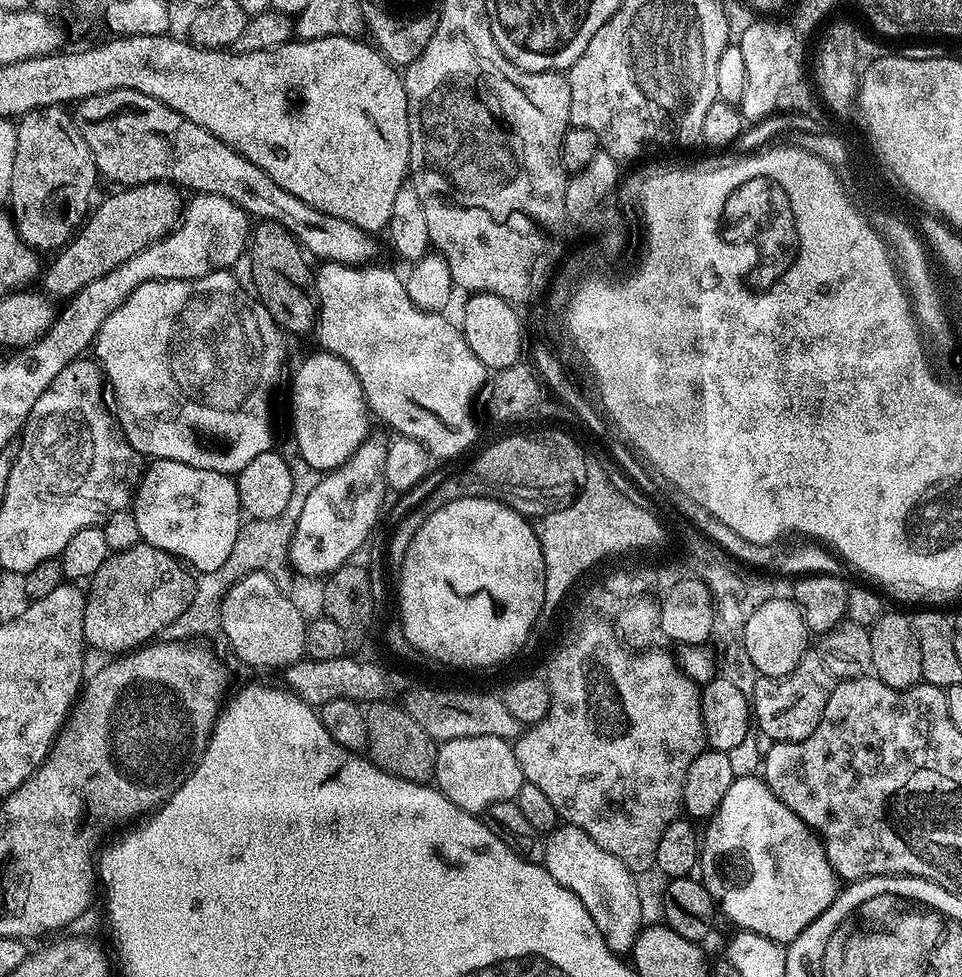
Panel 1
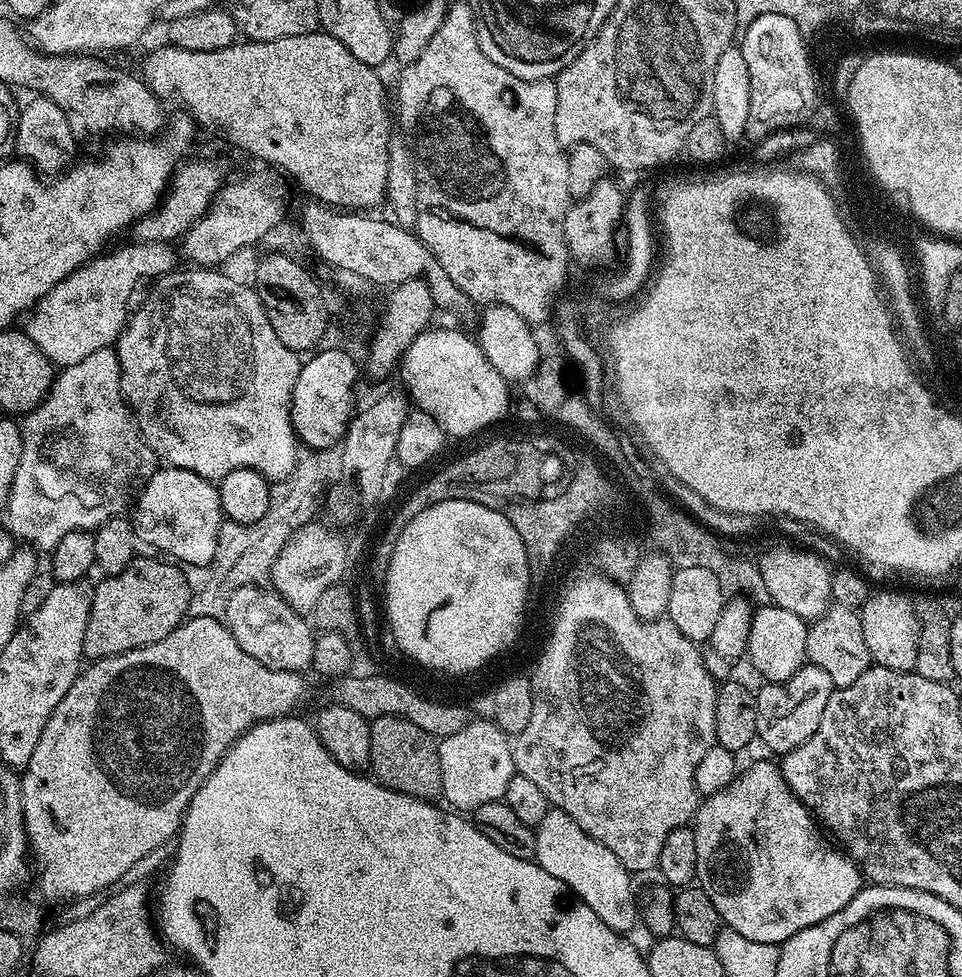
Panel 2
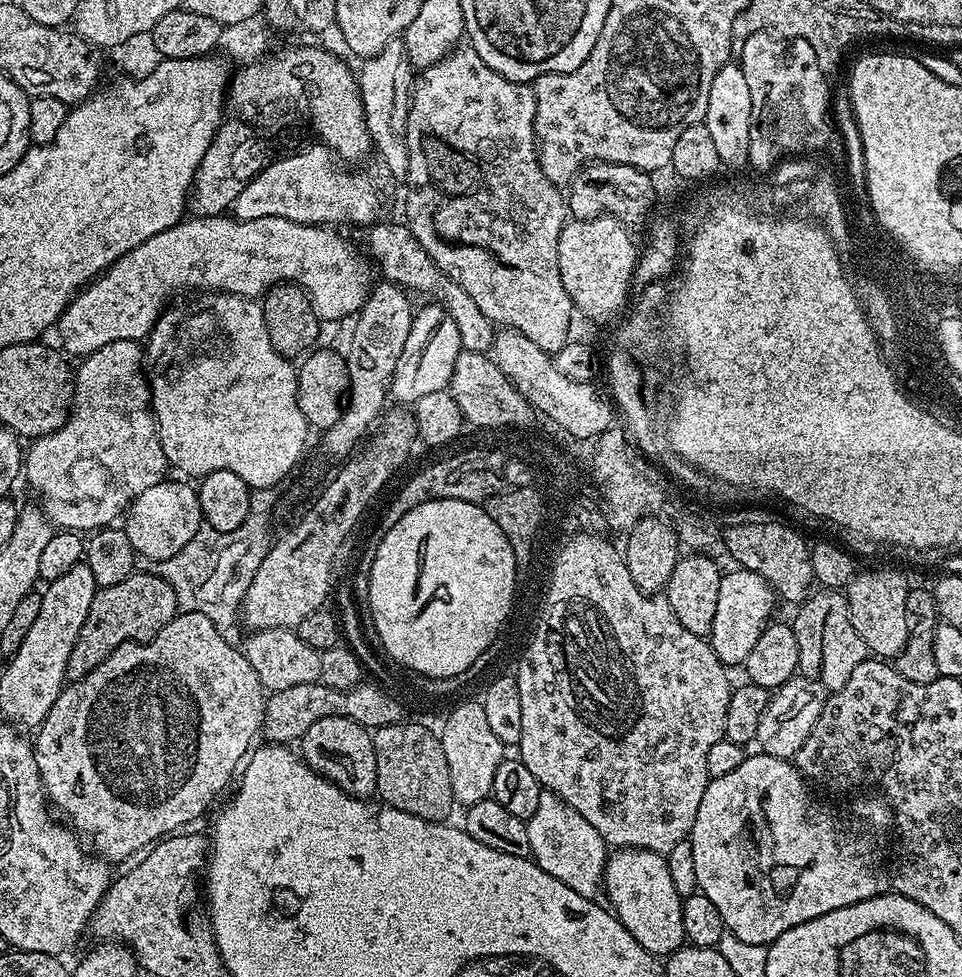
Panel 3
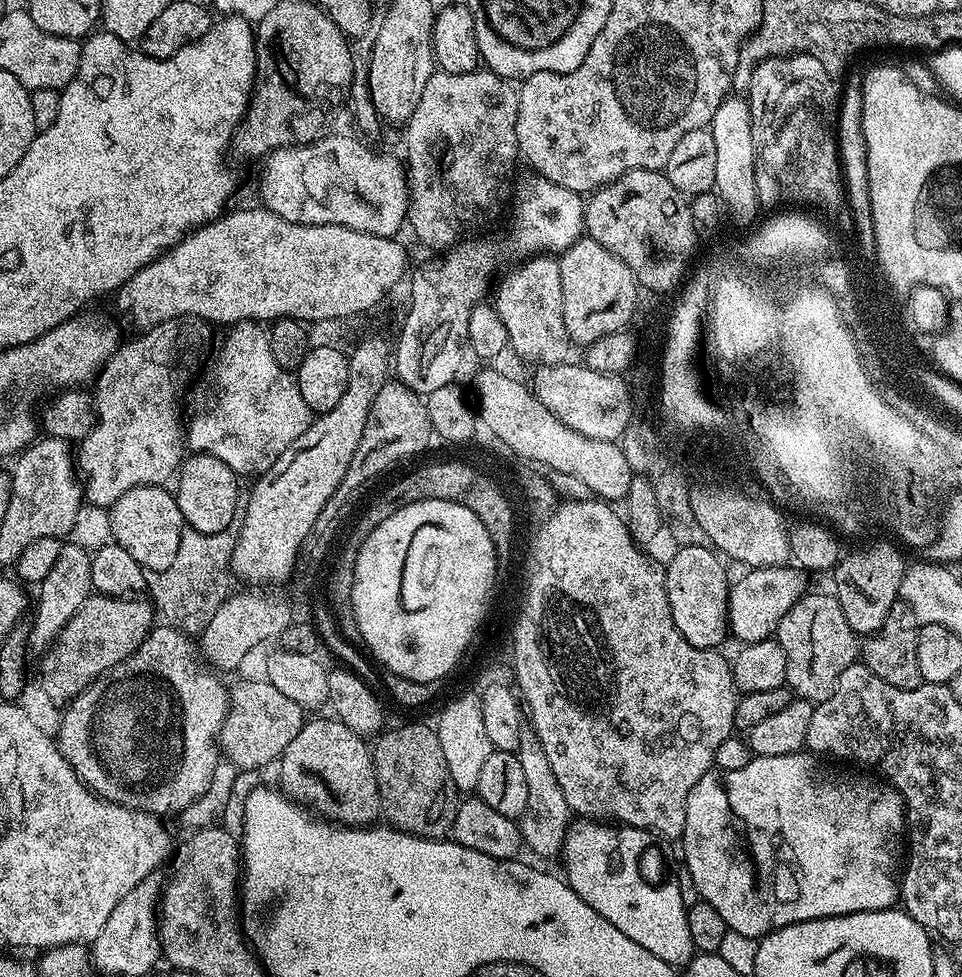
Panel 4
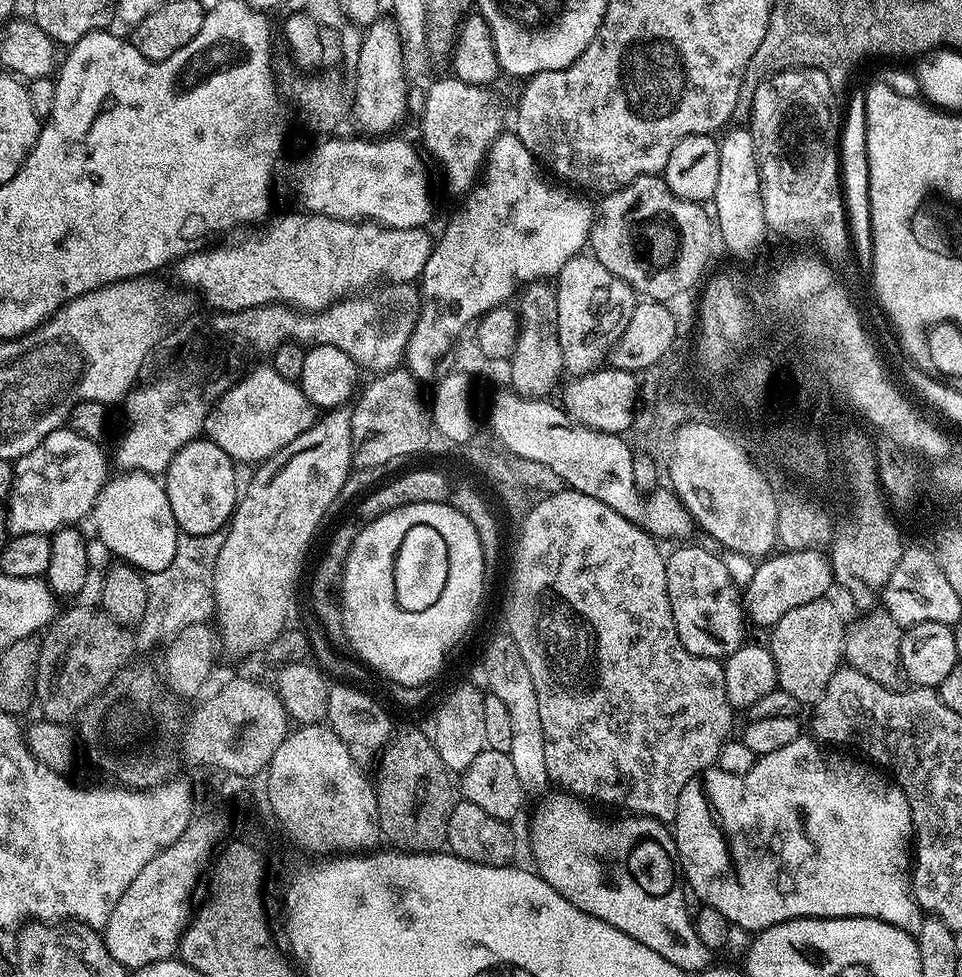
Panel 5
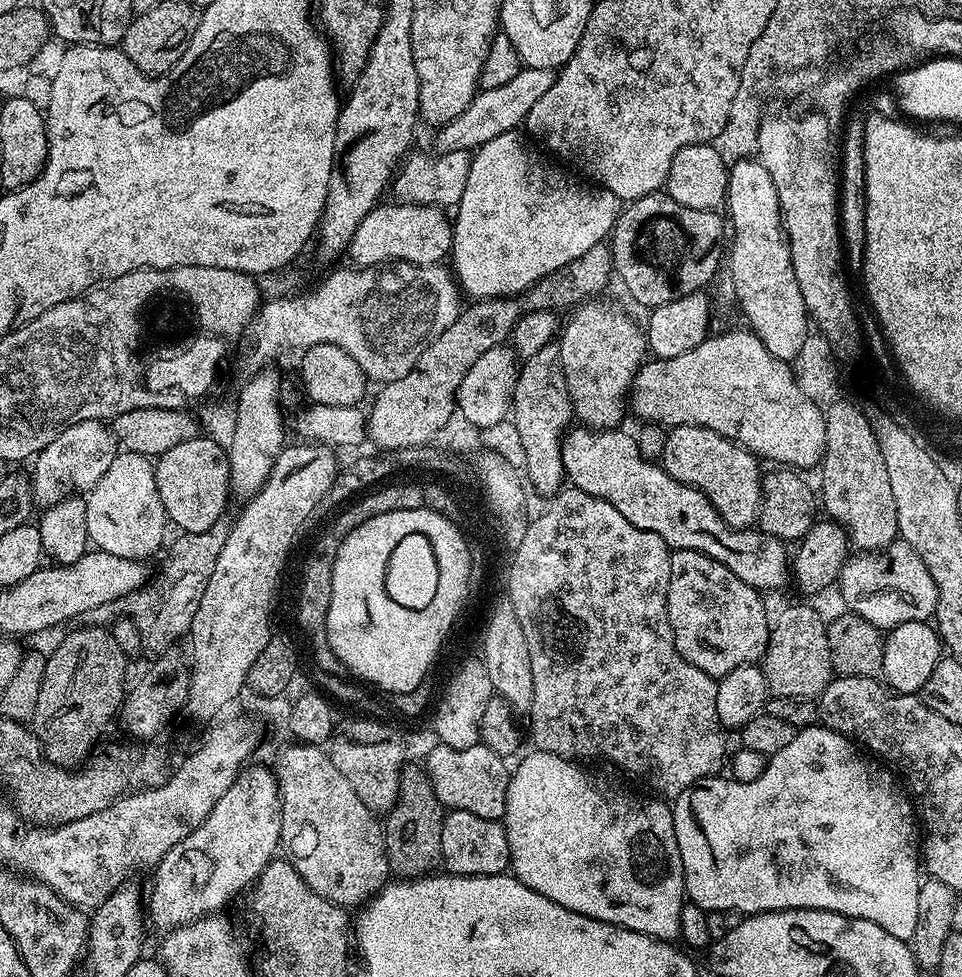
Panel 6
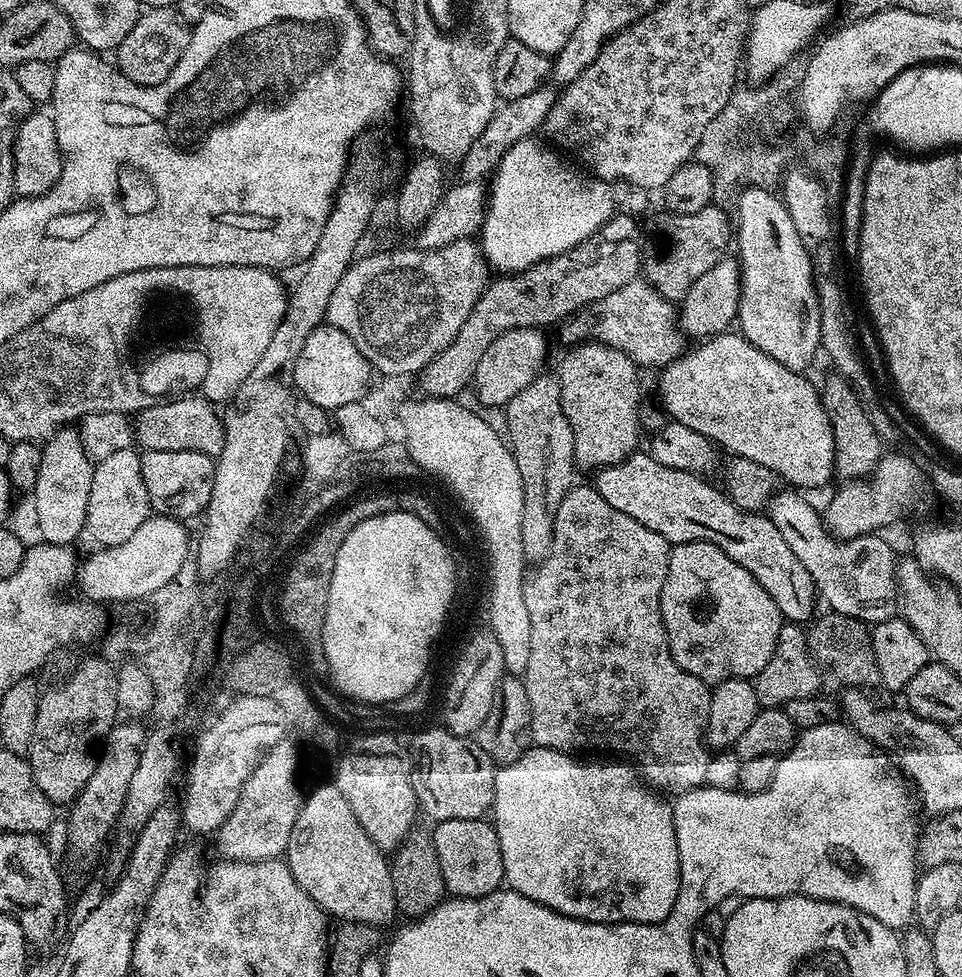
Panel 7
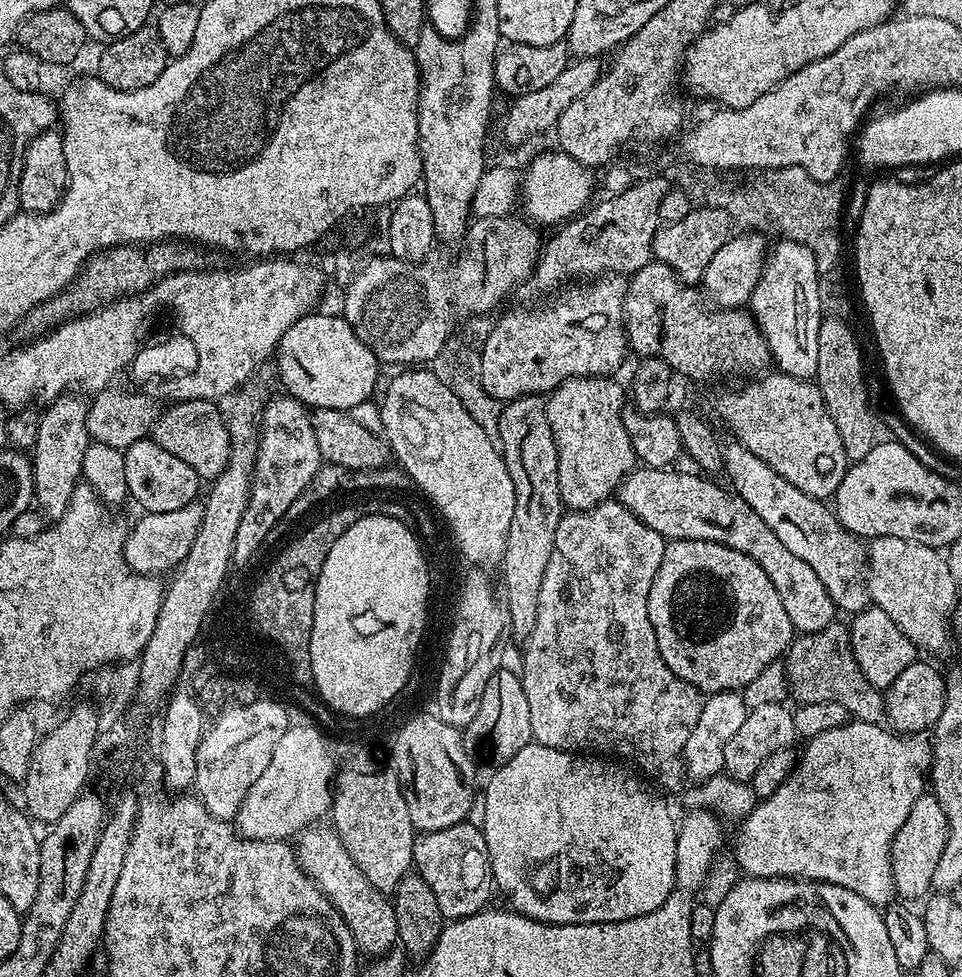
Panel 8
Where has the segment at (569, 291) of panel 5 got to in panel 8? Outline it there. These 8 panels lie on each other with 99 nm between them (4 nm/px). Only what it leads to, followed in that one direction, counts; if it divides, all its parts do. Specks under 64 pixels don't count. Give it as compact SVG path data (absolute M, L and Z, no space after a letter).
M571 376L547 397L546 414L558 446L558 490L565 509L585 512L598 506L637 467L636 451L624 425L625 407L625 385L607 376Z

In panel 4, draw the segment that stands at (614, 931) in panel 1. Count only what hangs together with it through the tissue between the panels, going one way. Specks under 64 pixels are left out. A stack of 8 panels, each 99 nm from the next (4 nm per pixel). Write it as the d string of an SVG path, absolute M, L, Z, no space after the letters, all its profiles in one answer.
M525 730L519 738L519 761L525 771L526 790L529 791L526 810L519 820L520 832L523 834L524 843L528 850L544 857L556 857L563 851L565 834L572 824L573 810L566 801L558 780L554 777L554 770L550 769L550 762L537 742L535 732Z

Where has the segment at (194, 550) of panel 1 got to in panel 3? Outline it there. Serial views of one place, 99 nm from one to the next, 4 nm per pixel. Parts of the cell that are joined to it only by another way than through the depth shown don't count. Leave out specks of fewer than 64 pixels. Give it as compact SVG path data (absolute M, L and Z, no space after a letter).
M183 479L180 480L160 480L150 486L150 490L142 490L142 494L138 494L138 498L129 504L122 527L137 557L145 556L153 562L173 558L202 527L199 491L193 485L191 488L183 484L188 483Z

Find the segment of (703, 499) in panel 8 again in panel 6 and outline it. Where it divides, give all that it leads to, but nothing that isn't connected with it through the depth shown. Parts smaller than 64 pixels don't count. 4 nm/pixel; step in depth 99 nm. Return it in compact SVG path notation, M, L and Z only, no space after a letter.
M572 426L564 433L562 446L562 466L567 483L586 494L594 494L594 498L602 498L626 518L626 522L634 522L642 530L650 530L658 534L669 546L669 549L694 550L722 562L746 586L756 589L761 594L769 594L790 580L790 552L787 552L785 541L761 532L755 527L732 528L714 510L714 506L697 488L678 482L659 463L644 459L636 445L635 435L620 432L621 430L596 430L587 426Z

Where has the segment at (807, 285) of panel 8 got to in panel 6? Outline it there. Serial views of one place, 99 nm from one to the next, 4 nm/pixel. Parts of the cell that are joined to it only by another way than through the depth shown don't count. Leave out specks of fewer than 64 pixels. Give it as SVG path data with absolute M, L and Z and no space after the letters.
M740 159L729 167L727 208L730 255L726 264L732 267L732 288L748 319L747 327L755 332L774 358L792 362L809 336L810 319L798 278L794 278L788 236L780 216L778 190L759 159Z

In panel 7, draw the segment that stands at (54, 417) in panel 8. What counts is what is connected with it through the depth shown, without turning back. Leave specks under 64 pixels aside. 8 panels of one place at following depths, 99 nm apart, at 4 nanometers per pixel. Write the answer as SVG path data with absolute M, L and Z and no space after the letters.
M65 426L42 444L42 466L38 466L38 478L32 487L30 499L36 511L36 528L40 531L39 539L45 544L75 545L80 531L85 531L88 523L88 503L90 502L90 482L94 478L94 462L86 454L80 441L79 431L75 427Z

